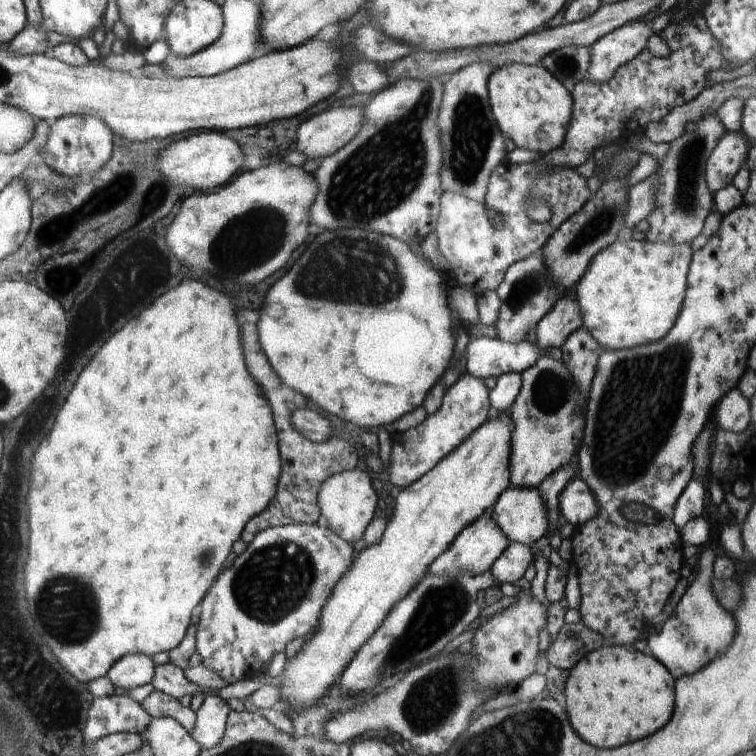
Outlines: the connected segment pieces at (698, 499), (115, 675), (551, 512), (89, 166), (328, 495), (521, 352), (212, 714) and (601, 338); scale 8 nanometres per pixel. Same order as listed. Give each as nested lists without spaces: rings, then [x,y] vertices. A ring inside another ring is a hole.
[[[692,478],[688,482],[688,486],[684,488],[684,492],[680,494],[672,515],[672,520],[676,524],[678,530],[682,530],[686,522],[695,518],[702,517],[704,512],[704,496],[706,490],[700,480]]]
[[[134,653],[124,655],[108,671],[108,678],[115,687],[132,690],[152,682],[155,673],[155,664],[152,657]]]
[[[572,461],[566,464],[564,468],[560,468],[560,470],[556,470],[549,477],[546,477],[538,487],[540,498],[546,504],[548,524],[550,524],[549,531],[553,531],[557,526],[560,493],[567,485],[566,482],[572,480],[574,476],[576,476],[576,464]]]
[[[72,115],[58,118],[50,124],[50,134],[42,154],[46,166],[52,168],[54,172],[86,181],[110,160],[112,150],[114,150],[114,134],[100,118]]]
[[[354,469],[333,474],[320,486],[318,492],[318,510],[322,516],[321,523],[334,530],[342,540],[355,546],[362,544],[363,534],[370,521],[376,514],[378,496],[374,486],[374,480],[364,470]]]
[[[489,336],[470,340],[465,351],[466,371],[480,379],[489,376],[498,378],[510,372],[524,372],[541,356],[561,358],[561,350],[558,348],[550,348],[548,352],[542,352],[536,342],[522,340],[518,344],[512,344]]]
[[[217,694],[204,696],[202,705],[195,712],[194,730],[189,732],[190,736],[202,746],[201,750],[208,750],[222,740],[230,711],[230,706],[224,698]]]
[[[621,236],[590,261],[574,286],[582,324],[605,350],[646,346],[662,340],[676,324],[688,288],[691,244],[664,244]]]

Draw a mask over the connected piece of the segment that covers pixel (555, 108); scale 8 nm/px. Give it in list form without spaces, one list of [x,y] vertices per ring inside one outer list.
[[[513,63],[496,69],[487,82],[490,106],[494,120],[505,139],[510,138],[516,148],[524,148],[539,154],[548,154],[562,146],[570,120],[573,100],[569,90],[544,67]]]

